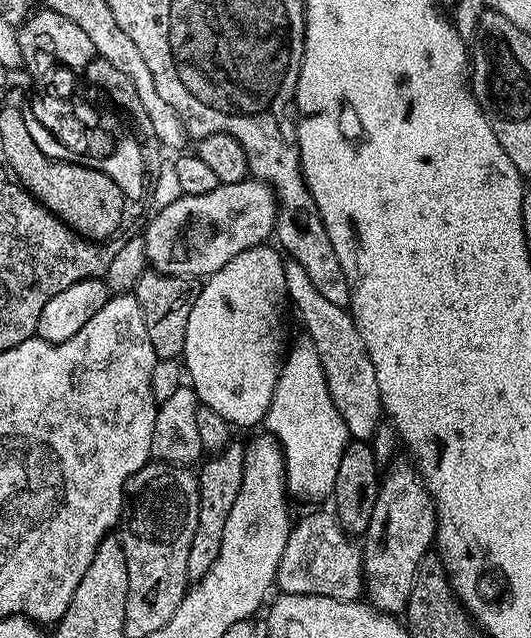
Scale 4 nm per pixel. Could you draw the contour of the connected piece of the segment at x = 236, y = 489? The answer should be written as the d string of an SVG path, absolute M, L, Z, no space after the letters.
M231 443L225 445L220 452L207 456L201 462L202 470L197 470L200 507L196 515L196 535L192 535L192 547L188 551L188 578L191 582L199 581L208 567L216 563L216 555L220 555L224 523L228 523L228 515L232 512L232 503L236 503L236 495L240 495L245 454L245 448L241 444Z

